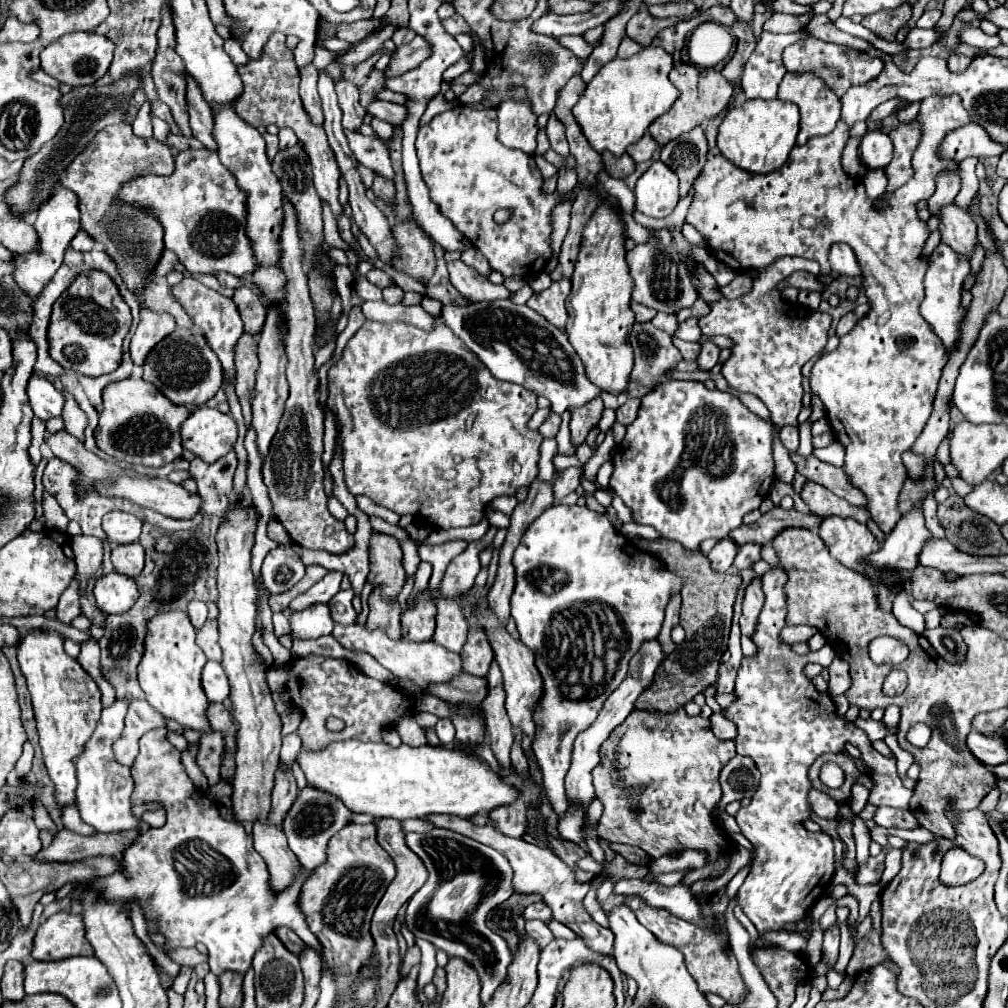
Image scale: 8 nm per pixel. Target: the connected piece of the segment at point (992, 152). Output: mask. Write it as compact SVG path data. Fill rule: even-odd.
M975 122L951 130L937 150L941 160L957 164L969 156L999 156L1001 152L1005 152L1005 148L997 146L997 142L993 142L989 134L985 134L985 130L981 130L981 126Z

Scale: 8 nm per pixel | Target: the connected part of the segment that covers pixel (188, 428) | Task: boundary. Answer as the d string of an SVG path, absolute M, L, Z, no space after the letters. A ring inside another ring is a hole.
M207 406L191 412L191 416L181 424L179 432L183 448L191 450L205 462L215 462L225 456L237 440L233 416Z

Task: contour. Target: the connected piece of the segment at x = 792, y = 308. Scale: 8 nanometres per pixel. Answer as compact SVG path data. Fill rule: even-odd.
M783 256L773 264L755 270L751 294L737 300L721 300L711 304L711 312L699 320L701 332L705 336L729 336L735 346L721 374L733 390L755 394L771 412L771 420L779 426L799 426L797 414L801 408L803 386L801 368L803 364L823 350L827 342L827 330L831 326L831 316L817 310L805 310L799 304L785 302L779 292L775 292L777 282L787 278L795 270L807 270L821 274L815 260Z

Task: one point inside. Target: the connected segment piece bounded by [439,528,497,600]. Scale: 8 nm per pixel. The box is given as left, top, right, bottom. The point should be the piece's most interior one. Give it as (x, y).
(460, 574)

